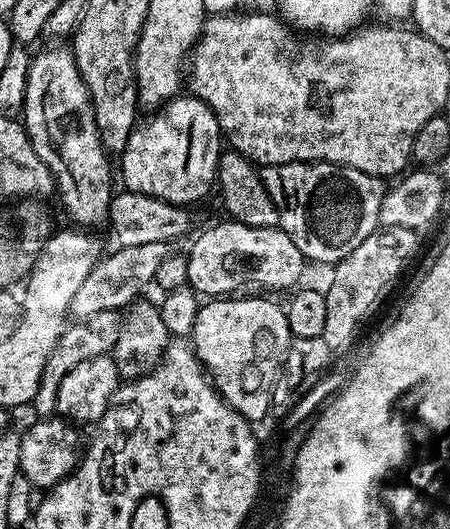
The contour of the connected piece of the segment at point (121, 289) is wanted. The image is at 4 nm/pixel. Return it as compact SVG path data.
M153 241L150 245L117 246L113 255L105 254L99 263L90 269L86 281L82 281L78 293L72 298L70 312L73 320L91 317L93 313L103 311L120 311L137 302L144 291L144 287L152 287L158 268L170 253L169 244Z

